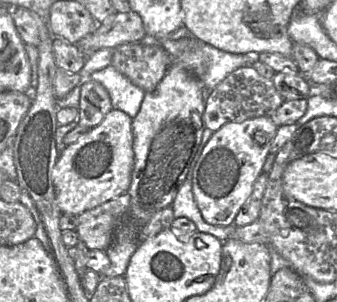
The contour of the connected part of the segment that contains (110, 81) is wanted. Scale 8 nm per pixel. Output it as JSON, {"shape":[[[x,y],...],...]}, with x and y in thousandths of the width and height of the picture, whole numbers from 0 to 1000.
{"shape":[[[329,215],[273,242],[264,265],[309,285],[326,318],[332,358],[371,371],[389,391],[404,387],[433,308],[427,298]]]}

